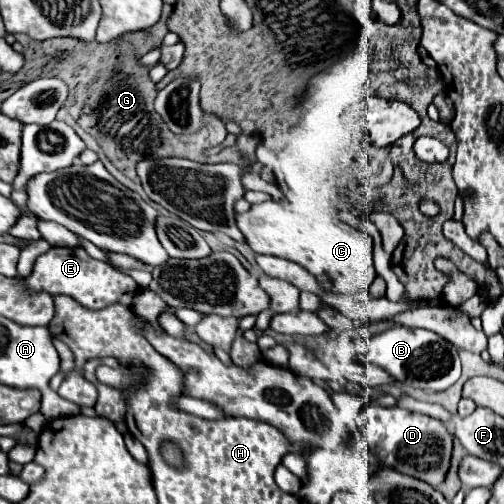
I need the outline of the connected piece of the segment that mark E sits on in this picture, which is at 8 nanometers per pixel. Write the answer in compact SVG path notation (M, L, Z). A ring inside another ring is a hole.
M51 248L49 252L41 254L35 260L33 272L29 278L19 278L23 284L33 292L49 292L53 296L65 294L75 298L85 308L105 308L109 304L123 304L131 306L133 294L139 290L139 286L133 282L131 276L117 272L105 262L93 260L83 248Z

